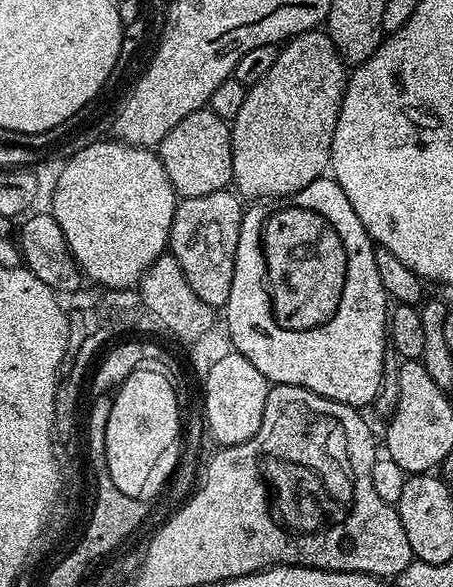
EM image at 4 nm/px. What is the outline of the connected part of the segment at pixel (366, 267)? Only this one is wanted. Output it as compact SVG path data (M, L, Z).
M321 179L310 183L310 187L302 187L302 191L292 196L277 200L263 217L250 207L244 209L244 218L240 224L238 235L238 251L234 259L234 283L230 283L230 299L226 306L228 312L228 337L232 340L231 348L240 353L272 385L297 385L303 389L314 391L326 399L334 399L338 403L346 403L357 407L371 406L378 391L378 379L381 378L382 359L388 336L388 315L390 298L382 287L382 279L378 279L378 263L376 262L377 246L369 237L366 227L362 227L362 219L350 207L350 199L346 199L346 191L338 187L334 179Z

